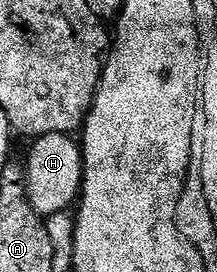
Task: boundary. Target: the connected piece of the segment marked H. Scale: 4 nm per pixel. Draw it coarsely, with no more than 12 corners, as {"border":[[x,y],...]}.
{"border":[[36,137],[23,167],[35,214],[78,203],[85,177],[80,143]]}

